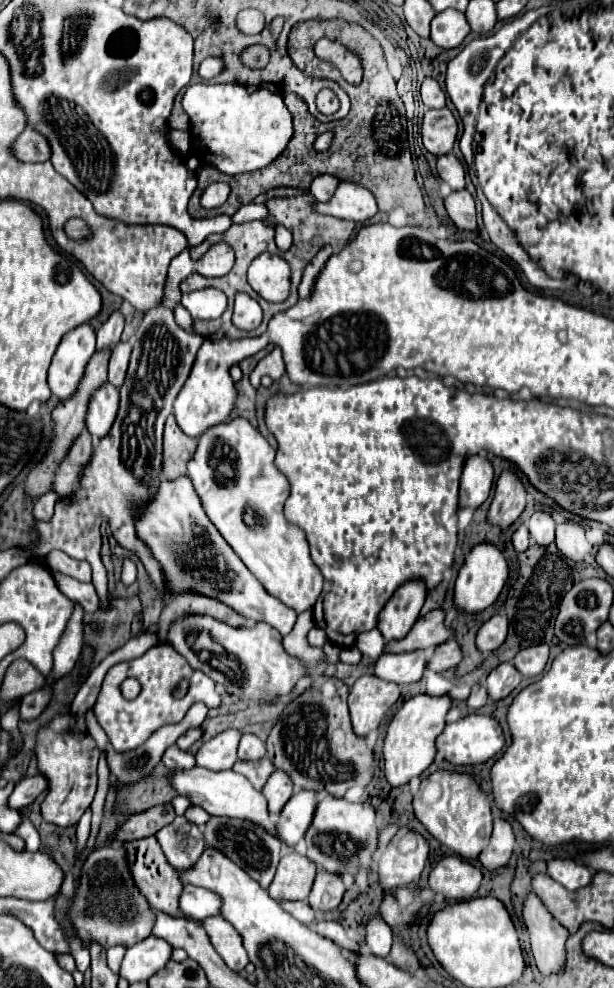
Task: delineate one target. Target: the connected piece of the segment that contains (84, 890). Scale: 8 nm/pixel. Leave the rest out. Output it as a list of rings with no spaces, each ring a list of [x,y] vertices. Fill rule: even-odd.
[[[120,844],[98,848],[88,856],[86,864],[82,866],[80,886],[74,894],[70,918],[78,936],[84,940],[84,944],[88,944],[88,940],[96,940],[104,948],[112,944],[132,946],[150,936],[154,914],[150,912],[146,898],[138,892],[138,888],[130,878]],[[128,890],[130,890],[130,896],[128,896]]]

